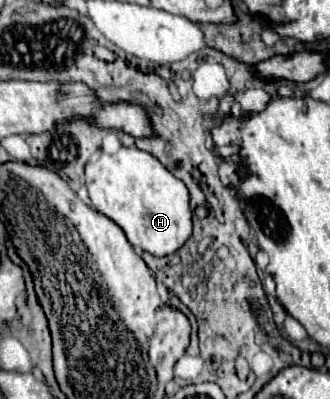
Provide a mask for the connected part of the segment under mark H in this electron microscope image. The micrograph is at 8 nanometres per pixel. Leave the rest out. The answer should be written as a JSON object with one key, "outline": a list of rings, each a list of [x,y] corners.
{"outline":[[[121,148],[115,154],[99,154],[97,160],[87,162],[85,166],[85,184],[93,208],[111,218],[135,248],[141,248],[153,256],[169,256],[189,240],[193,218],[189,208],[189,190],[149,152],[143,152],[139,148]]]}

